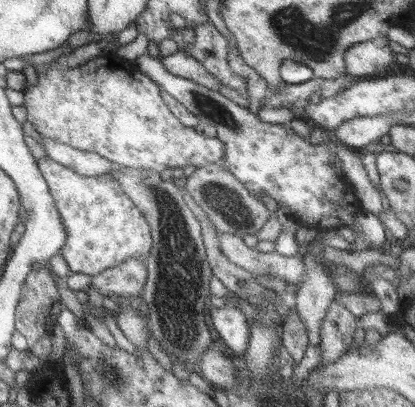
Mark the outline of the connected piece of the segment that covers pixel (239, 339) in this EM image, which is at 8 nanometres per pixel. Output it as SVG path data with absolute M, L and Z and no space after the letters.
M210 306L208 312L210 312L212 326L218 332L226 350L232 350L232 356L244 354L248 348L248 338L250 338L250 326L244 314L238 312L236 306L226 306L226 308Z

